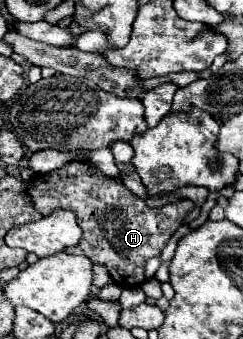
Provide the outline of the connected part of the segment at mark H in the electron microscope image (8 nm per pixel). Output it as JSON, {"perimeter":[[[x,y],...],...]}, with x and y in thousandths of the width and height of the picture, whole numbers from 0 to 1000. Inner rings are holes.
{"perimeter":[[[276,481],[267,493],[144,522],[119,546],[119,575],[144,593],[144,617],[169,634],[202,634],[226,617],[292,617],[317,628],[317,652],[342,676],[342,699],[317,729],[284,729],[284,746],[333,746],[374,776],[440,788],[465,835],[490,847],[572,847],[597,829],[588,782],[605,764],[663,752],[704,693],[753,664],[753,646],[794,622],[794,593],[745,587],[671,617],[613,617],[597,593],[547,575],[490,522],[424,516],[383,481]]]}

